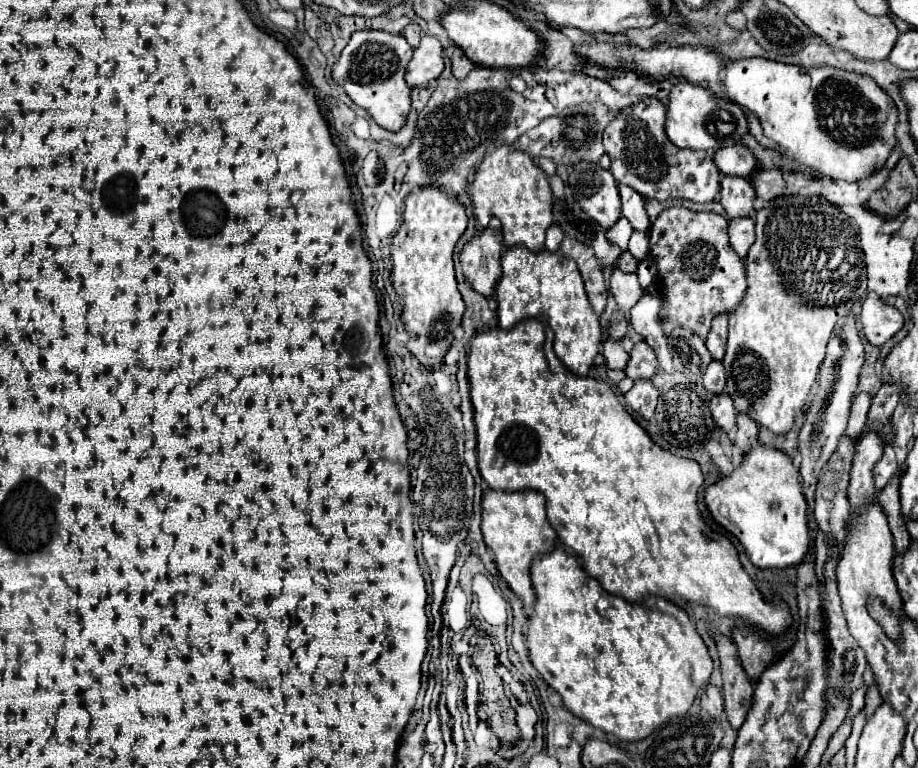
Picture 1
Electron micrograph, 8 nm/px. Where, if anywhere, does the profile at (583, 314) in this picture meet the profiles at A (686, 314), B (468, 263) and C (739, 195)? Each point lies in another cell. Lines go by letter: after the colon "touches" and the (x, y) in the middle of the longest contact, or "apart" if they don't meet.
A: apart
B: touches (501, 270)
C: apart

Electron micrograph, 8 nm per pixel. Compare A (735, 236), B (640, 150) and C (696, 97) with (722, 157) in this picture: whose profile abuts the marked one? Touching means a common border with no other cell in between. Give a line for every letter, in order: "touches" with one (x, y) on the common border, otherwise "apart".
A: apart
B: touches (716, 165)
C: touches (726, 146)

